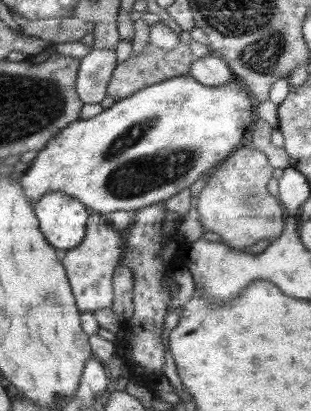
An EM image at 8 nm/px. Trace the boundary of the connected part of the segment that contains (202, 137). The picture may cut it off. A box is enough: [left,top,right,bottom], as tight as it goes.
[19,76,255,214]

